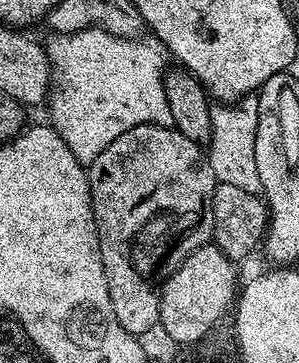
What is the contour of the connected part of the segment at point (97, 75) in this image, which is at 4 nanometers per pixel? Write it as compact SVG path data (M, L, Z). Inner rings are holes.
M101 27L86 28L80 32L60 32L50 38L52 40L46 41L45 44L53 77L53 91L49 96L49 123L57 134L61 134L65 146L73 150L78 160L95 160L101 150L121 138L121 134L133 130L133 126L156 124L166 128L172 127L173 114L169 111L169 98L165 96L163 85L165 52L162 47L154 43L146 44L146 39L143 38L130 40L114 36Z

